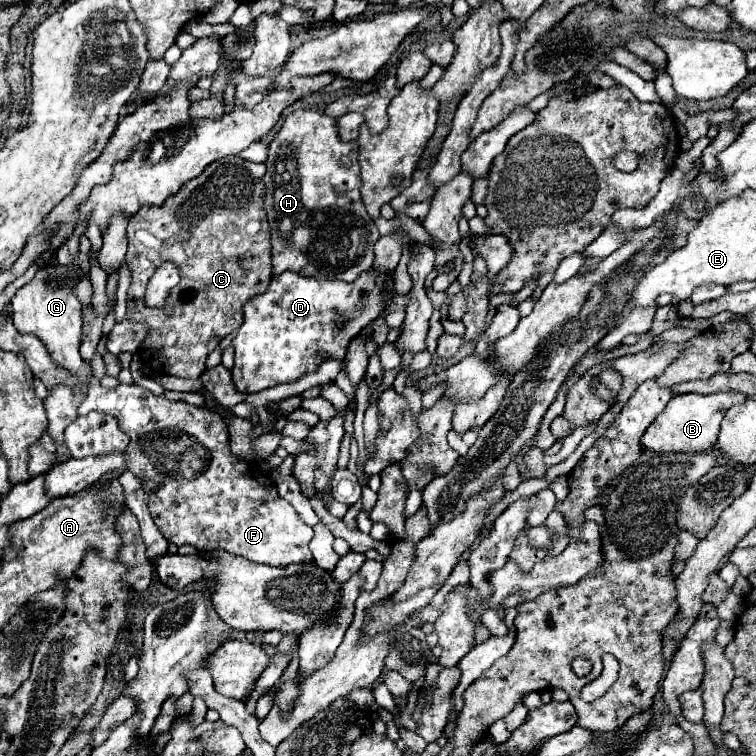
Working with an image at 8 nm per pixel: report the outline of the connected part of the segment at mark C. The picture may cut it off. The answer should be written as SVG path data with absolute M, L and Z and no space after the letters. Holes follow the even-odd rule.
M229 156L209 164L201 176L183 184L183 188L163 206L141 208L141 212L129 220L127 264L131 268L131 286L127 292L127 318L133 322L145 322L149 326L149 334L141 342L139 356L143 366L153 374L193 380L199 378L205 370L207 356L227 334L235 332L243 324L243 306L267 290L271 282L271 244L267 214L263 210L263 176L265 164ZM163 262L173 262L179 268L181 282L169 292L163 308L149 308L143 302L145 288L153 272Z

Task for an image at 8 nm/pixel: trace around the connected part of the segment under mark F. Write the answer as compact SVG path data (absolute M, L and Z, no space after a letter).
M95 376L87 384L87 398L79 406L79 414L83 416L91 410L115 416L119 420L119 428L131 436L127 446L127 470L141 480L147 494L149 512L169 542L177 546L191 544L199 552L207 554L223 550L275 568L313 562L309 550L313 528L305 526L295 508L277 494L277 488L267 474L231 454L227 424L217 412L191 406L183 400L155 396L141 386L119 384L111 392L109 388L103 388Z

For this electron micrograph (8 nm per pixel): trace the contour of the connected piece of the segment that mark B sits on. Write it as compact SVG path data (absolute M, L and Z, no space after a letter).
M713 392L713 394L679 394L669 400L665 410L655 418L655 422L643 434L643 448L653 452L709 452L717 442L719 424L725 412L747 400L739 392Z

